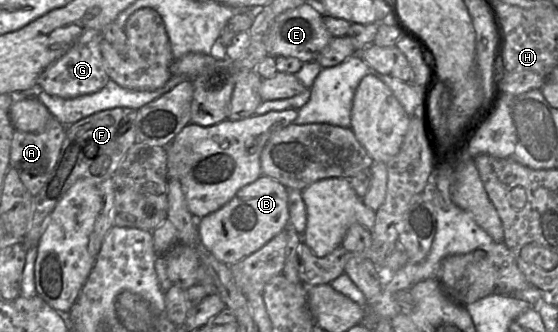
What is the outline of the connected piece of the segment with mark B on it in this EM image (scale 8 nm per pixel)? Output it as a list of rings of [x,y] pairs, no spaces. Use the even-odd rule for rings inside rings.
[[[261,175],[256,181],[244,186],[219,210],[198,219],[198,232],[202,244],[219,261],[231,266],[253,254],[283,231],[289,224],[289,190],[277,180]]]

